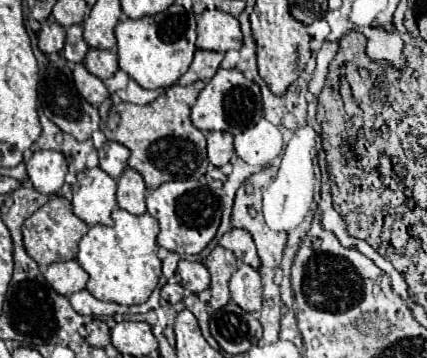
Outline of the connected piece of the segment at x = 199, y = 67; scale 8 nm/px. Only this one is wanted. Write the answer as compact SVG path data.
M197 50L193 64L189 66L189 70L179 78L181 86L189 86L195 80L211 80L211 76L215 76L215 72L219 70L219 64L223 60L223 54L219 52L209 52L209 50Z

